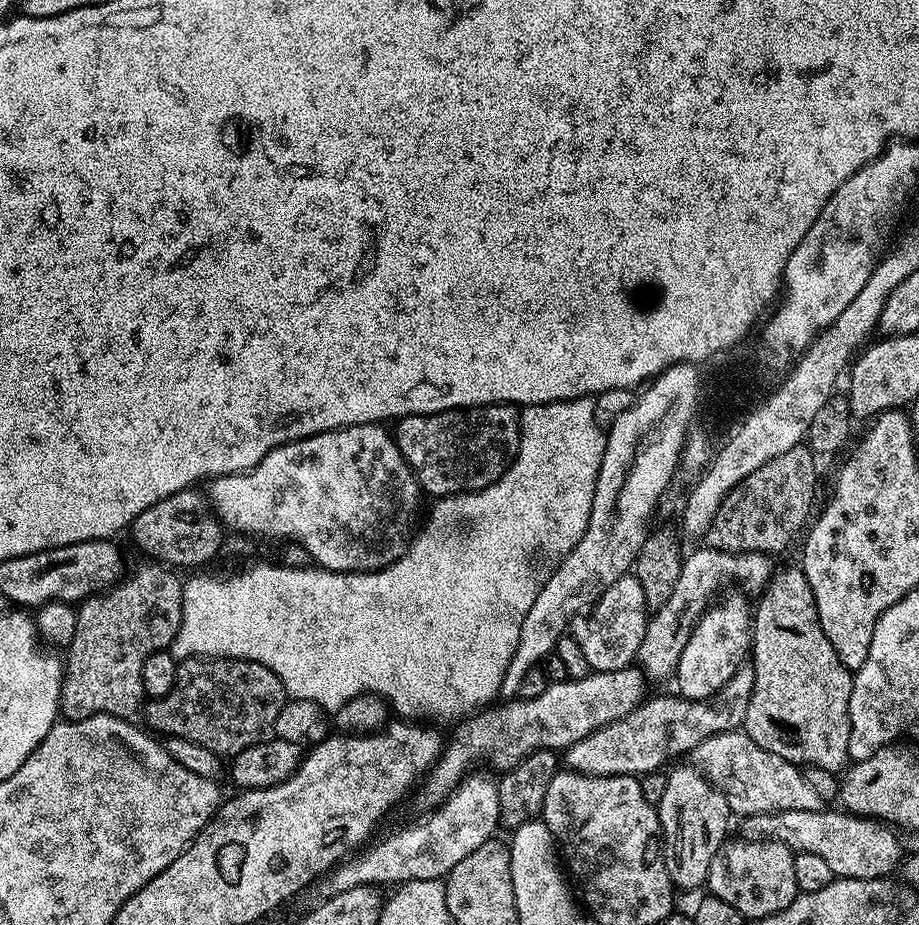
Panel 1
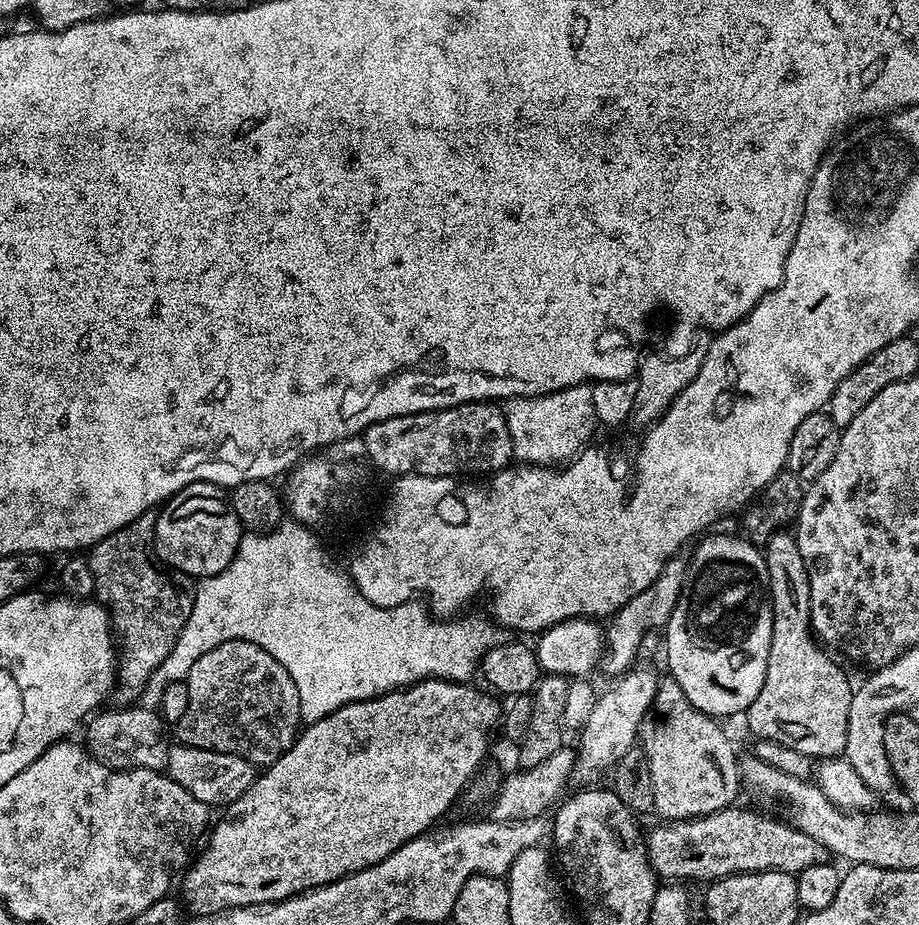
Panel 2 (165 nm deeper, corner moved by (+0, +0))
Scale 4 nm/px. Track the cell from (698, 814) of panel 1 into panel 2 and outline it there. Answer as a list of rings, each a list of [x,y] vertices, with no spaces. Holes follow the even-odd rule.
[[[671,678],[661,679],[656,685],[656,697],[652,703],[652,711],[646,717],[646,723],[642,729],[643,735],[648,735],[648,756],[646,755],[646,763],[650,770],[650,782],[654,782],[654,812],[660,815],[661,821],[670,820],[693,820],[699,816],[709,816],[715,812],[721,812],[722,809],[735,805],[737,803],[736,795],[742,792],[742,764],[738,759],[736,761],[736,752],[732,749],[732,740],[726,733],[720,729],[721,721],[706,715],[702,710],[698,710],[690,702],[690,698],[686,698],[686,694],[682,690],[682,686],[678,686],[678,682]]]

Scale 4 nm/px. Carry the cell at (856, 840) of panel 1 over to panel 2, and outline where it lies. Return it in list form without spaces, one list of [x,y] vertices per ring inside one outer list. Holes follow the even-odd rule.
[[[729,806],[709,816],[699,816],[693,820],[670,820],[657,823],[657,828],[646,832],[648,860],[657,877],[664,882],[688,882],[684,880],[704,880],[711,882],[724,876],[737,876],[740,872],[791,872],[806,870],[806,866],[829,863],[830,853],[822,842],[802,834],[802,830],[791,823],[783,824],[772,816],[751,812],[741,806]]]

